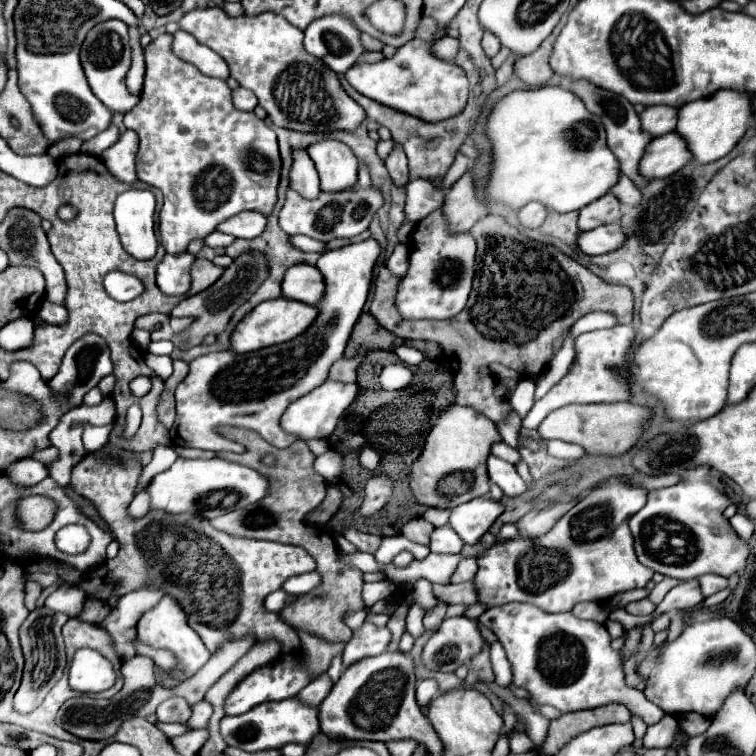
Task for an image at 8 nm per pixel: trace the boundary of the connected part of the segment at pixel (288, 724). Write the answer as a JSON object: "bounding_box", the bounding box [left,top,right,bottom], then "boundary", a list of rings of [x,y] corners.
{"bounding_box":[221,698,319,752],"boundary":[[[287,698],[281,702],[263,702],[241,716],[225,716],[221,720],[221,736],[229,746],[241,748],[245,752],[259,752],[267,748],[281,748],[289,742],[309,744],[319,732],[317,708],[301,704],[297,698]]]}

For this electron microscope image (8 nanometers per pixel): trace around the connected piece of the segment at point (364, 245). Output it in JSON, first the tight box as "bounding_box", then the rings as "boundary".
{"bounding_box":[171,238,379,452],"boundary":[[[373,238],[321,254],[317,268],[325,280],[325,294],[317,304],[319,314],[301,336],[293,338],[293,342],[247,354],[209,352],[189,362],[189,374],[175,390],[177,420],[171,428],[173,444],[213,452],[245,452],[245,446],[219,434],[219,428],[223,426],[253,430],[277,448],[287,448],[295,442],[295,436],[281,430],[279,418],[293,400],[321,386],[335,360],[343,358],[351,328],[367,300],[377,256],[379,244]]]}

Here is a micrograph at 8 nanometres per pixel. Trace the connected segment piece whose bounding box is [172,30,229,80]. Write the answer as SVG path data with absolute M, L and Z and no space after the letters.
M177 30L173 37L172 50L181 60L191 62L195 68L199 68L199 72L203 72L207 76L215 76L215 78L223 78L223 80L229 78L229 68L227 68L225 60L221 60L221 56L215 54L211 48L199 44L185 30Z

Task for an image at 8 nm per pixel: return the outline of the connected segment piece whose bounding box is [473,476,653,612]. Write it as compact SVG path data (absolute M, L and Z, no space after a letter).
M611 476L587 490L543 538L495 542L477 558L479 570L473 582L479 590L479 602L489 608L507 602L529 602L545 612L567 612L581 600L605 604L619 592L643 588L653 570L637 560L627 522L631 514L645 506L645 500L647 492L643 488L631 488L627 478Z

